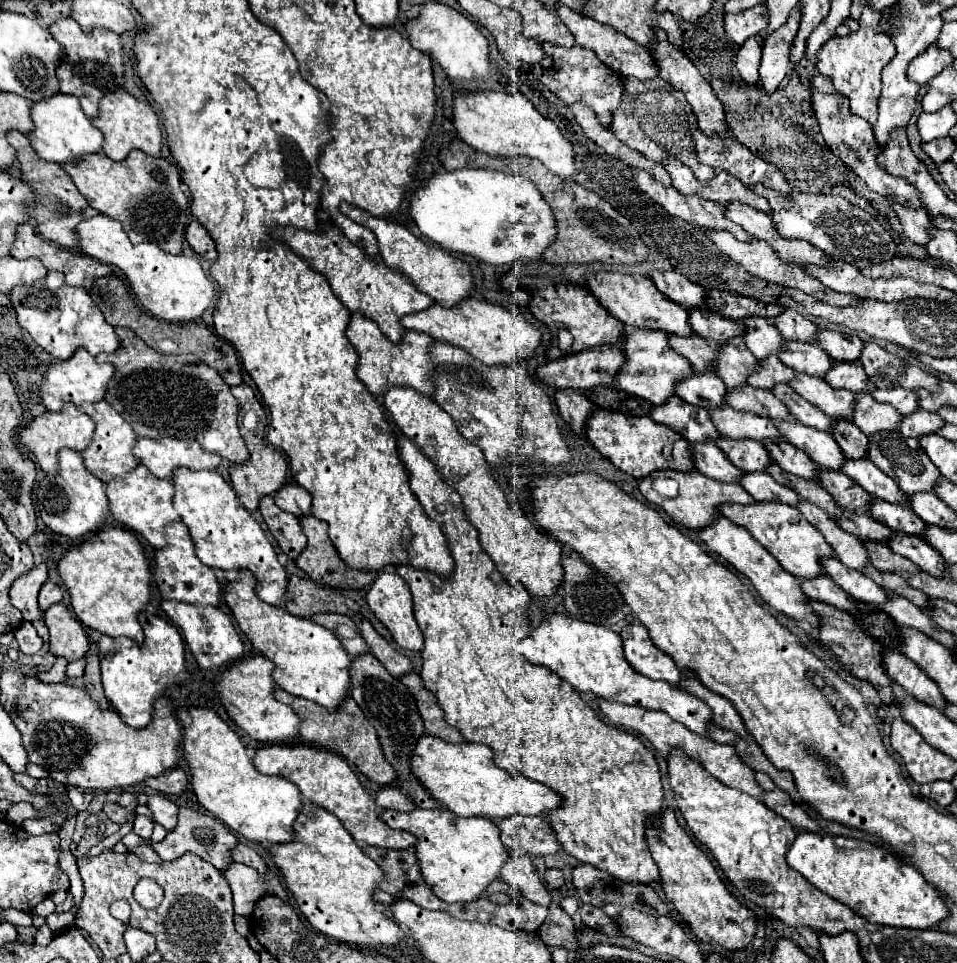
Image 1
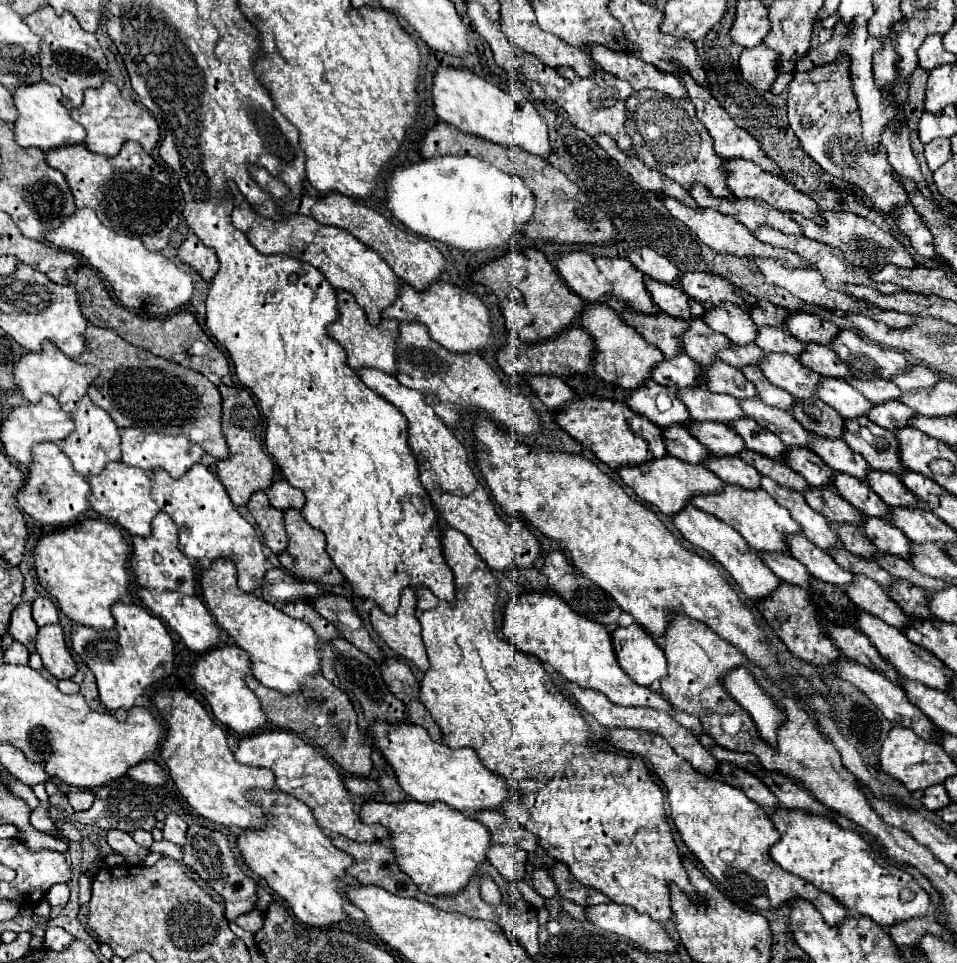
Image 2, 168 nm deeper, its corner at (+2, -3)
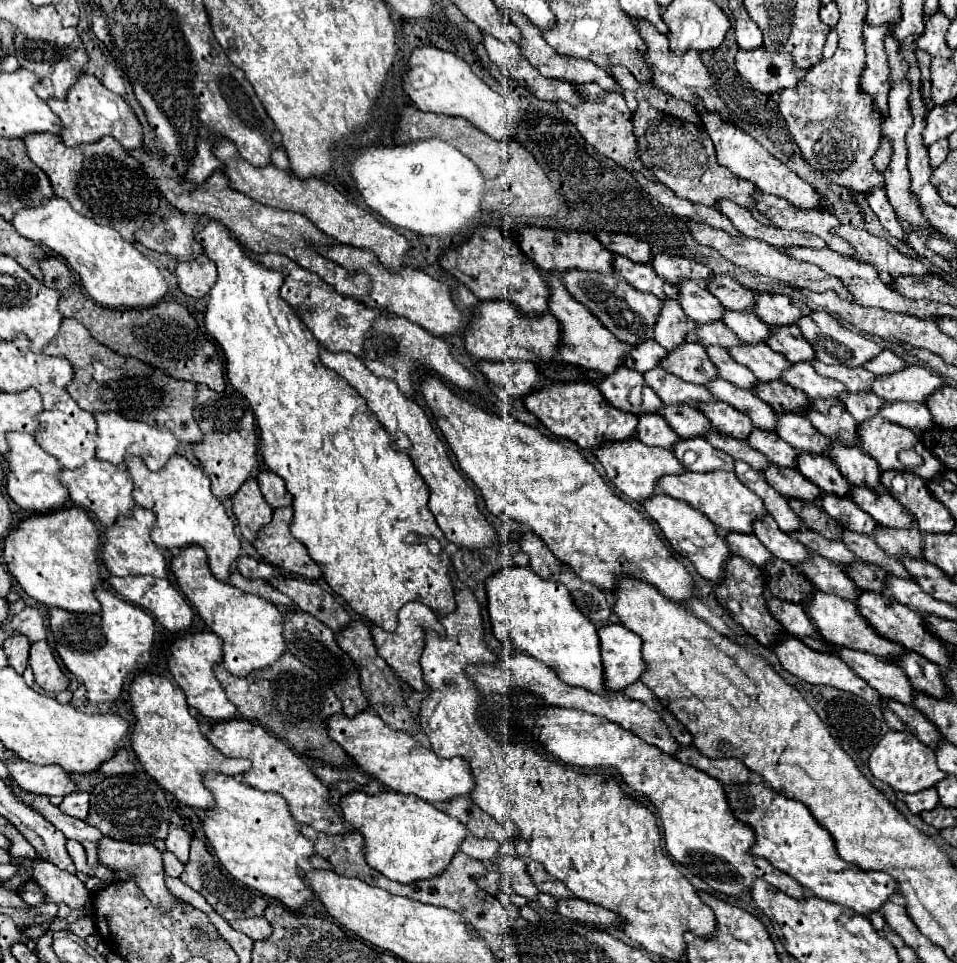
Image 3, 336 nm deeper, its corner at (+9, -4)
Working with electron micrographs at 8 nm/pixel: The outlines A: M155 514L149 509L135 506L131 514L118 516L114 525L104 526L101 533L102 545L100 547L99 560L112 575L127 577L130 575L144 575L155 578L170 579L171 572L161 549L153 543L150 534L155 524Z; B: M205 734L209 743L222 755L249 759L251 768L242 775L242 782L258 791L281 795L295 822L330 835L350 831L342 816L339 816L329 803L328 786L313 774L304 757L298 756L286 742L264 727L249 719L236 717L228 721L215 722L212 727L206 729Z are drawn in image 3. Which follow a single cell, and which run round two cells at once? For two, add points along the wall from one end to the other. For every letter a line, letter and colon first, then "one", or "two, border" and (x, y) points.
A: one
B: one

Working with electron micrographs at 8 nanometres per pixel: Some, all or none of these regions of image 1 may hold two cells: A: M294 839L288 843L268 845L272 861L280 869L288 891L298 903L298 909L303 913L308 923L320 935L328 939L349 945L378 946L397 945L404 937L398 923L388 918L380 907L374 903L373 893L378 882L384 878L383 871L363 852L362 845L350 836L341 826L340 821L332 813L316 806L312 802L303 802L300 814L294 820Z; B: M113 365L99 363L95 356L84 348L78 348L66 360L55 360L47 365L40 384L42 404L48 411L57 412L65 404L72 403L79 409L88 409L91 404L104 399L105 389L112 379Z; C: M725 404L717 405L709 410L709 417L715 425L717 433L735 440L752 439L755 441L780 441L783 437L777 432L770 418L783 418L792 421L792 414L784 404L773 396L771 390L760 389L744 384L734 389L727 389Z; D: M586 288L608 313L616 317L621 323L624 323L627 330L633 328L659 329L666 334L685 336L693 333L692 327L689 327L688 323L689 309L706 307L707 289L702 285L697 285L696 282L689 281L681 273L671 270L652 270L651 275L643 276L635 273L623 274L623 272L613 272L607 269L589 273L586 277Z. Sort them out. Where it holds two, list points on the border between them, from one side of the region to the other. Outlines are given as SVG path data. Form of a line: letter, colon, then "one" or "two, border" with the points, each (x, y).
A: one
B: one
C: two, border (725, 404), (729, 404), (738, 410), (749, 410), (769, 418)
D: two, border (649, 276), (652, 283), (669, 299), (689, 308)

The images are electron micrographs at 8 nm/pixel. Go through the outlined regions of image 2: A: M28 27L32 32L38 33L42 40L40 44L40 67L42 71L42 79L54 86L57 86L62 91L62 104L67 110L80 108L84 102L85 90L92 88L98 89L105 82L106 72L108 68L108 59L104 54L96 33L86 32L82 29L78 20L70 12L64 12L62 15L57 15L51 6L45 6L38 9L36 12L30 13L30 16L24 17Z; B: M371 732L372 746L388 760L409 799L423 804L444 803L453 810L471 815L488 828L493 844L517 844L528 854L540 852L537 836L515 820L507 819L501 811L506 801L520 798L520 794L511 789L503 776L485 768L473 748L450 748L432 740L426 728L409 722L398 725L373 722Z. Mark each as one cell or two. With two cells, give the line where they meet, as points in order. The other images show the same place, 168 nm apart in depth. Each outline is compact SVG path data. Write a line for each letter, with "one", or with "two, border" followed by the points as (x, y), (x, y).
A: one
B: two, border (500, 810), (484, 809), (477, 811), (472, 816)

